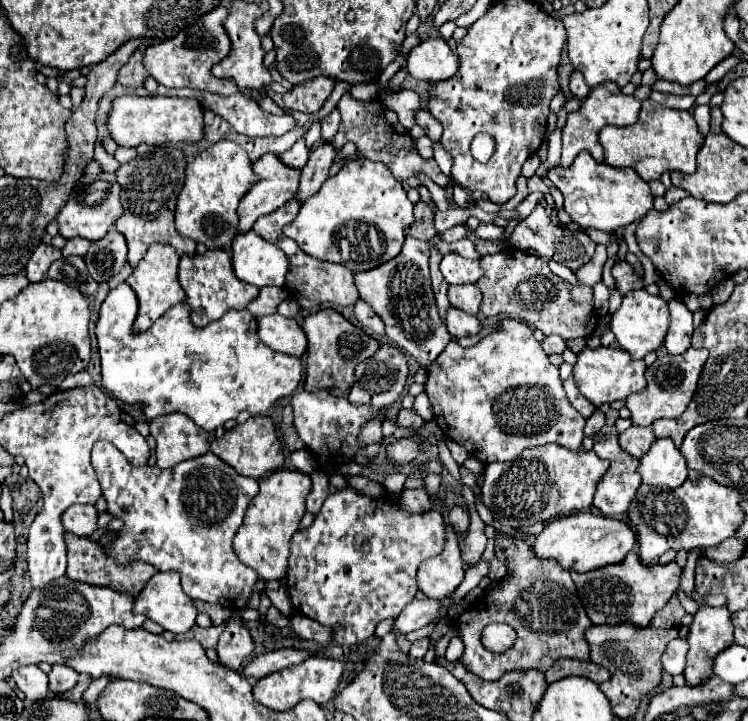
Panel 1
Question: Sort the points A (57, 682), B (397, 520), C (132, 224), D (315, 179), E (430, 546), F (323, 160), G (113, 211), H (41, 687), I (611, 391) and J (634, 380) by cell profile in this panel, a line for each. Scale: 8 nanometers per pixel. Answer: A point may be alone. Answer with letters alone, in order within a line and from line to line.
A
B E
C
D F
G
H
I J

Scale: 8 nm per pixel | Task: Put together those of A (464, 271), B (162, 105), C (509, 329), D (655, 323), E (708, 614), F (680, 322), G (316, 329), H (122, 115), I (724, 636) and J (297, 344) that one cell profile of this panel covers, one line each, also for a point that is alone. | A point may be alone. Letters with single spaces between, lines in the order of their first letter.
A
B H
C
D
E I
F
G
J

